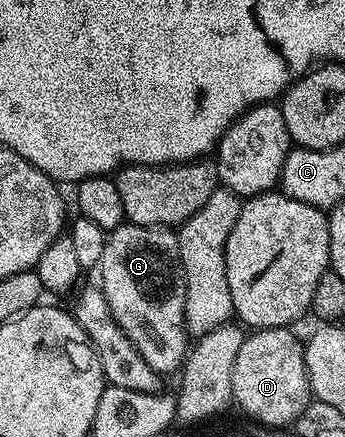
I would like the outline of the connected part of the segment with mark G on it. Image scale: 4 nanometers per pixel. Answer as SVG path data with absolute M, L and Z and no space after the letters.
M123 222L107 235L101 272L100 287L112 310L112 318L116 318L140 358L160 374L177 373L188 351L184 314L186 279L177 235L169 228Z

